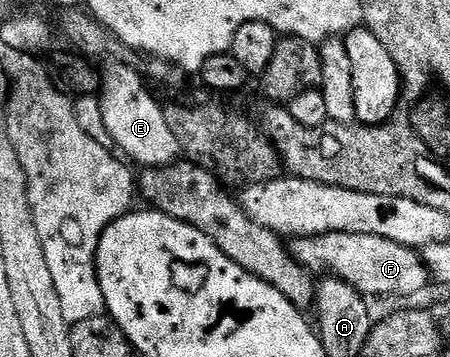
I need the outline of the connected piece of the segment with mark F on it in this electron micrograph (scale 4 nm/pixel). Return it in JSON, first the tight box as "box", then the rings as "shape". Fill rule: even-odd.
{"box":[289,233,432,299],"shape":[[[325,233],[291,239],[289,250],[306,271],[326,273],[345,281],[365,297],[400,295],[407,299],[410,295],[421,294],[427,283],[432,282],[431,273],[416,248],[397,245],[397,241],[385,241],[385,237],[373,237],[369,233]]]}

